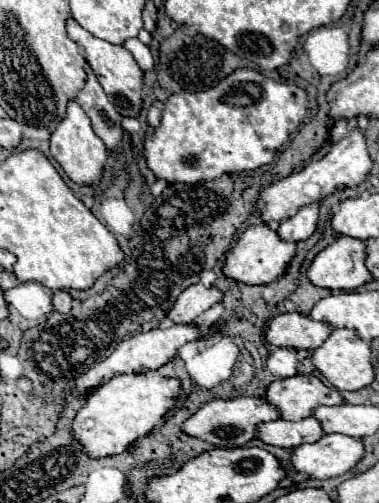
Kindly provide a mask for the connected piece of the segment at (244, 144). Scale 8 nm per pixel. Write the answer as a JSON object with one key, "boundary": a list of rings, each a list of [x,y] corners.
{"boundary":[[[237,69],[217,87],[199,93],[171,95],[155,135],[145,139],[147,167],[167,183],[213,181],[223,173],[243,173],[273,161],[275,151],[289,139],[307,115],[303,89],[277,83],[257,71]]]}

